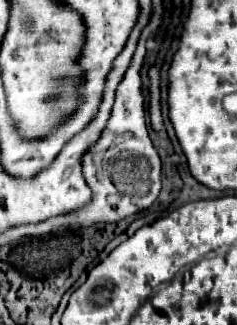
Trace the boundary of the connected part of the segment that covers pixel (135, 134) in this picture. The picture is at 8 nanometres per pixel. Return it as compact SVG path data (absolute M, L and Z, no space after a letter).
M137 47L125 79L117 87L113 113L103 137L95 147L89 149L89 153L83 155L83 175L95 189L95 199L91 203L107 201L107 217L115 219L115 223L151 207L161 191L161 159L151 143L145 123L145 97L141 81L143 59L145 49Z

